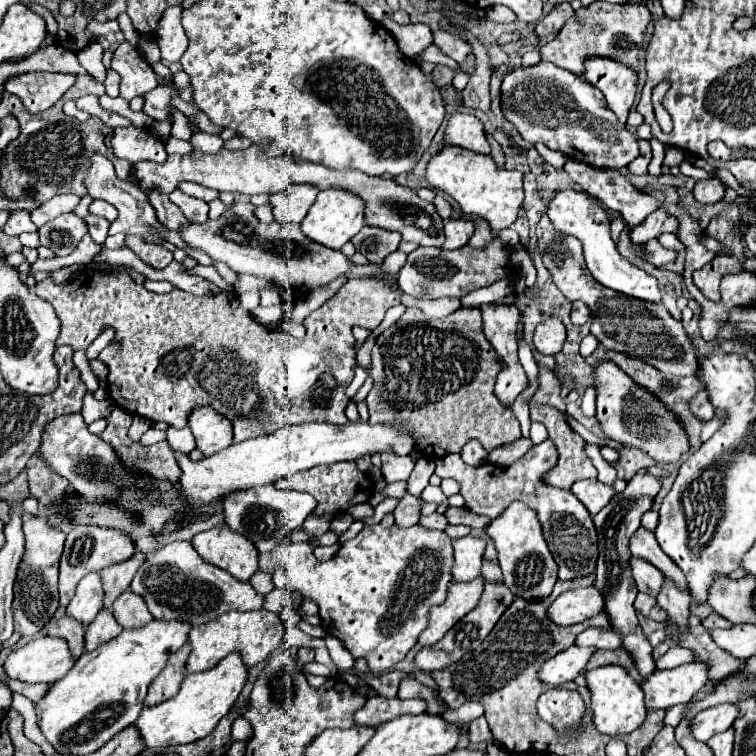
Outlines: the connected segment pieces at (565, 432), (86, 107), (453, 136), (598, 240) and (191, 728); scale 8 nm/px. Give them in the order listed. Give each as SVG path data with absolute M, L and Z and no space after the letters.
M532 399L528 401L528 407L530 407L530 419L532 419L532 421L540 421L540 423L546 427L550 439L554 441L554 445L556 445L556 449L558 449L558 463L556 463L554 469L550 469L550 471L544 475L544 481L546 481L548 485L552 485L552 487L568 489L568 487L570 487L574 481L578 481L578 479L596 479L598 471L596 471L596 467L592 465L590 457L584 453L586 441L568 425L568 417L564 417L562 413L558 413L556 407L538 405L538 403L534 403Z
M84 95L84 97L76 99L76 107L82 111L88 111L92 117L102 119L102 107L100 107L96 95Z
M456 113L450 117L446 129L444 129L444 139L442 145L452 145L452 147L462 147L474 153L490 153L490 145L484 135L482 121L474 115L466 113Z
M574 187L558 189L558 193L550 199L546 215L550 217L550 221L554 223L554 227L560 233L572 235L572 237L582 241L586 267L598 283L602 283L604 287L614 289L622 295L630 295L630 297L636 297L642 301L650 301L650 303L662 301L662 293L658 289L656 279L652 275L648 275L646 271L638 269L636 265L632 265L630 261L626 261L618 253L618 249L610 237L610 219L606 215L606 211L598 203L592 203L584 191L574 189Z
M238 653L228 655L208 671L186 675L176 697L158 703L154 707L144 707L142 715L134 721L134 727L138 729L144 745L150 749L198 741L206 737L218 725L218 721L232 709L246 683L246 677L248 677L248 669L242 663L240 655Z

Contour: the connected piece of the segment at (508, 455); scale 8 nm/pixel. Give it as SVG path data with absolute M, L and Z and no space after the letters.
M521 437L510 444L498 447L498 449L502 449L502 453L500 453L500 451L492 451L492 453L490 453L490 459L498 459L500 465L508 465L510 461L520 459L532 446L533 444L530 438Z

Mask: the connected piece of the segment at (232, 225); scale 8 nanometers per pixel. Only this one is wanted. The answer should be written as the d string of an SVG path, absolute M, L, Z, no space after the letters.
M236 201L232 207L224 211L224 215L216 221L206 221L202 225L188 225L182 231L184 241L208 253L214 261L226 263L230 269L238 273L254 273L264 279L276 279L280 283L288 283L298 291L310 291L314 287L322 287L336 279L342 273L350 277L370 277L378 273L378 265L352 265L342 251L334 251L312 243L300 233L298 225L280 225L270 223L264 225L254 217L254 205Z

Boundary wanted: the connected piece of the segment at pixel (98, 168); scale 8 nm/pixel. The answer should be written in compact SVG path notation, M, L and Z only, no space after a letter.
M92 155L90 157L90 167L86 171L84 183L86 183L86 189L88 189L88 193L90 193L92 199L104 199L104 201L112 203L118 209L118 221L114 221L110 225L108 236L116 235L116 233L134 233L134 235L144 237L150 243L164 243L158 235L152 233L156 227L162 227L162 225L158 223L156 211L148 203L146 193L136 183L118 179L116 173L114 173L114 165L104 155Z

